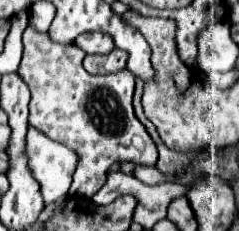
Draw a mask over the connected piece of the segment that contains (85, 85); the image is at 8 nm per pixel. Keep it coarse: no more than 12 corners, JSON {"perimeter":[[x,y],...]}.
{"perimeter":[[25,29],[31,125],[79,157],[71,197],[115,163],[156,165],[133,73]]}

